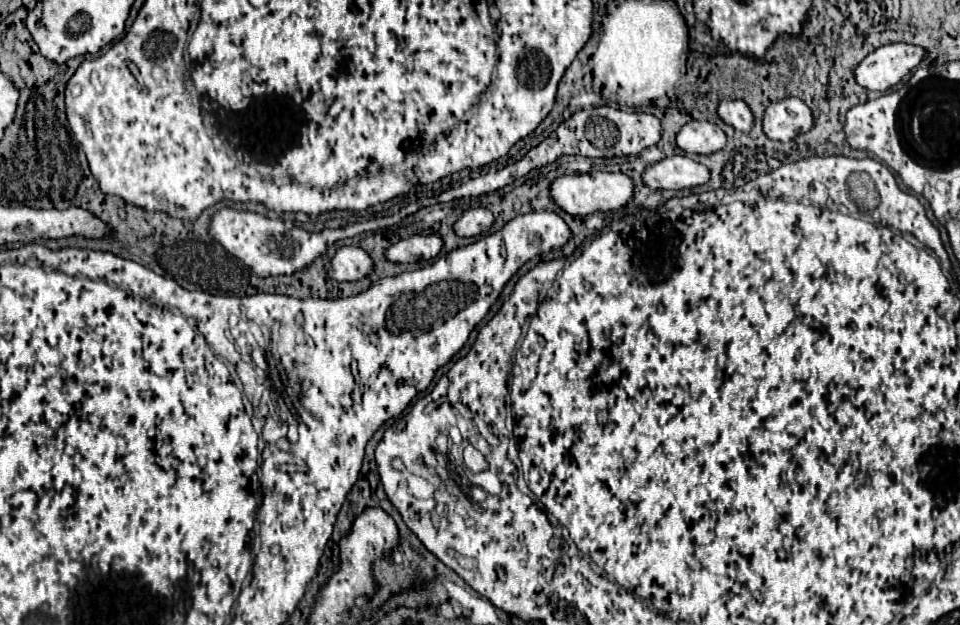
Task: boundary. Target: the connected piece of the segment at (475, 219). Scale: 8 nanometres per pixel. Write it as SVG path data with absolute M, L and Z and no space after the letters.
M469 208L455 222L453 230L457 236L479 236L491 228L493 220L495 218L487 208Z

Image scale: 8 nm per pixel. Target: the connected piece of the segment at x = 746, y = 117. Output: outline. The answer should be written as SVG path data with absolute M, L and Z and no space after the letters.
M723 100L723 102L719 102L717 114L725 124L733 126L737 132L749 132L749 128L753 126L753 114L743 100Z

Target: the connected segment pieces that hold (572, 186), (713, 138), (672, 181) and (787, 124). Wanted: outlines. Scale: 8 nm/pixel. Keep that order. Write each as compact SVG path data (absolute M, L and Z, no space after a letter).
M591 172L591 174L565 174L551 182L551 198L555 204L571 216L587 216L593 212L607 212L627 204L633 196L633 182L625 174L613 172Z
M689 120L677 134L677 146L687 154L713 154L725 142L725 132L707 120Z
M669 156L647 166L641 178L643 184L653 190L683 190L705 184L709 180L709 170L687 156Z
M783 98L767 106L763 114L763 132L771 140L793 140L797 134L813 126L813 116L805 102L797 98Z

